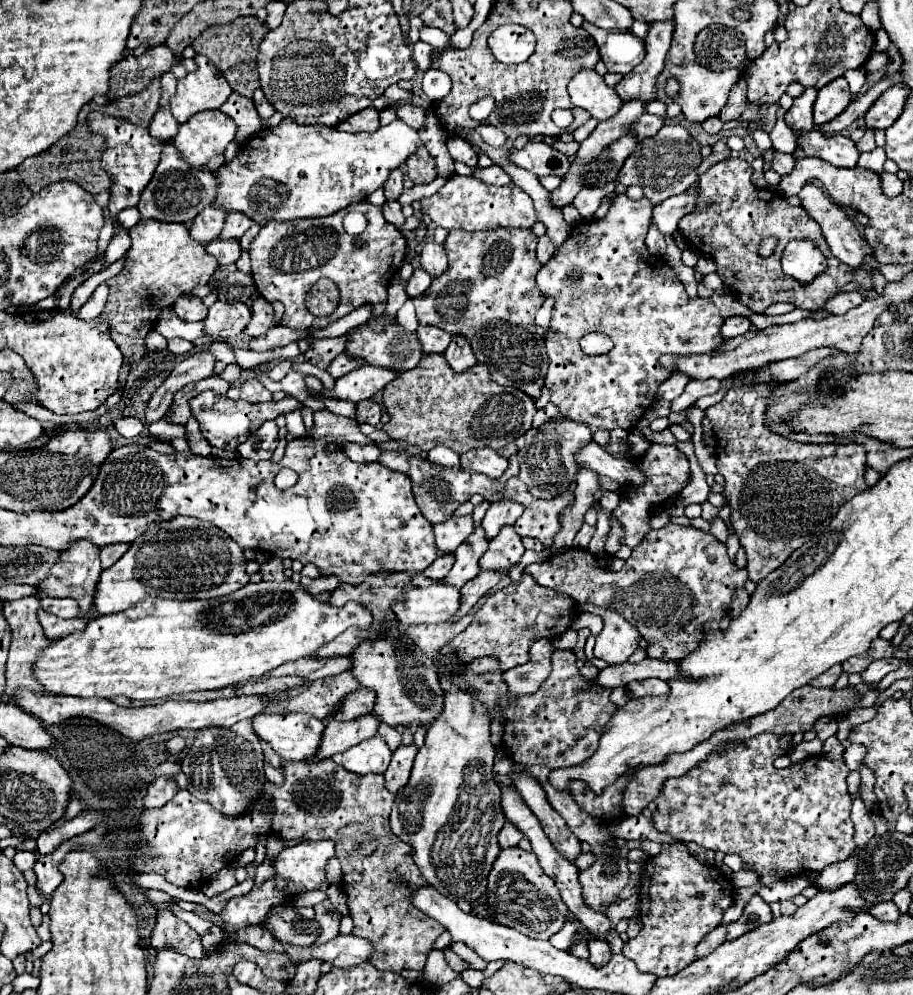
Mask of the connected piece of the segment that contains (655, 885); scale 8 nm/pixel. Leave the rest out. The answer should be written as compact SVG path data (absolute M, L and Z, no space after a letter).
M663 843L661 853L645 861L643 881L641 881L641 931L635 939L629 939L623 947L623 955L627 955L639 971L643 973L657 973L657 977L675 975L691 961L695 961L695 947L697 943L715 929L721 919L723 911L733 903L733 885L715 873L715 867L699 863L693 855L689 855L685 843Z

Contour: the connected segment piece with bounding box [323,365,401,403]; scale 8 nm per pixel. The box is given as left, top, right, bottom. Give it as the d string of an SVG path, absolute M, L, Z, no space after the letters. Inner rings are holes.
M363 365L351 373L347 373L345 377L339 377L335 381L335 387L325 389L323 395L357 403L363 399L371 399L377 391L381 391L385 385L395 381L395 377L399 377L399 375L401 373L395 369L385 369L385 367L377 367L377 365Z

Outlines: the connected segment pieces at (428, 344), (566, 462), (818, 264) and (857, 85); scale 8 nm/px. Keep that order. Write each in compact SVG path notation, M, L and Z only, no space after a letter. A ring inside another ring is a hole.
M419 325L417 337L423 353L443 353L447 349L447 341L451 341L451 335L435 325Z
M563 415L549 419L541 427L529 429L523 437L525 437L525 447L519 449L517 453L519 465L521 465L519 479L529 487L529 493L537 499L553 499L559 493L565 493L569 489L569 485L573 483L579 471L577 455L585 445L593 441L591 427L579 421L571 421L569 417L563 417Z
M803 239L803 241L791 241L783 251L783 271L797 281L811 281L817 273L825 269L825 257L819 255L819 249L815 243Z
M859 67L859 69L847 69L847 71L843 73L843 77L847 79L847 83L849 83L849 87L851 87L851 93L857 95L859 89L861 89L861 85L863 85L863 81L865 81L865 71L863 71L861 67Z

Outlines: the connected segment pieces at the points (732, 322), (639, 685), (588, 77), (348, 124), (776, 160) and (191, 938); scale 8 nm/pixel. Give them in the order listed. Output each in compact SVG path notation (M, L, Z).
M729 317L729 319L723 321L721 337L723 339L729 339L729 337L743 335L745 331L749 331L749 327L751 327L751 321L747 317Z
M643 679L643 681L631 681L627 685L629 693L633 697L645 697L645 695L665 695L669 691L669 683L661 679Z
M593 69L579 71L571 79L569 95L575 107L589 111L591 117L597 121L605 121L613 117L623 105L617 91L613 87L607 87L603 77Z
M375 107L363 109L363 113L357 113L355 117L349 117L347 121L339 123L337 129L343 129L347 133L361 133L361 131L377 131L381 127L379 123L379 111Z
M775 151L775 155L773 155L773 169L775 169L779 175L789 173L789 171L791 171L791 165L793 165L793 155Z
M167 909L157 911L155 927L149 941L155 949L175 949L193 959L203 957L201 937L185 921L179 921Z

